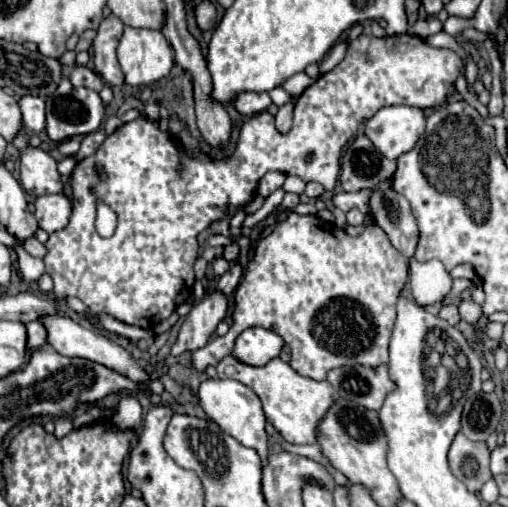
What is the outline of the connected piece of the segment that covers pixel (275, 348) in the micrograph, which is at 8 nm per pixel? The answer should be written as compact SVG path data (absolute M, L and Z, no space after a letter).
M251 327L245 329L237 339L231 355L247 365L265 365L281 353L283 339L271 329Z

